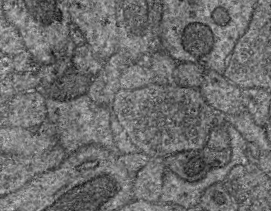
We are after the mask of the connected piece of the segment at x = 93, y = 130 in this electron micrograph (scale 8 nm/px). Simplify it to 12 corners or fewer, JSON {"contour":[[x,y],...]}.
{"contour":[[85,94],[46,98],[67,155],[89,144],[116,152],[111,107]]}

